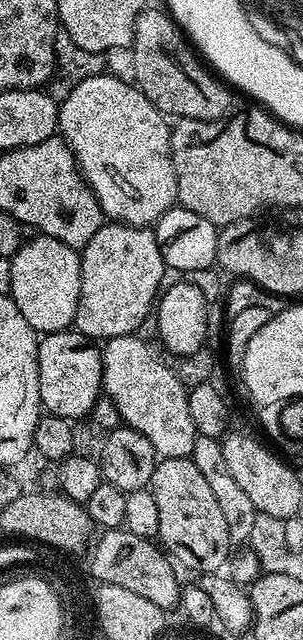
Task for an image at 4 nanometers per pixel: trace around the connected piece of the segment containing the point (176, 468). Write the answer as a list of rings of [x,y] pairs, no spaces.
[[[192,456],[183,458],[160,458],[155,467],[155,475],[151,475],[151,483],[149,484],[148,490],[149,494],[151,494],[155,499],[155,508],[159,510],[159,531],[157,532],[157,537],[159,538],[160,544],[163,546],[165,553],[168,554],[168,556],[172,558],[181,569],[182,567],[185,569],[194,569],[194,574],[200,575],[203,573],[218,572],[218,570],[222,568],[220,565],[223,564],[224,561],[226,564],[231,557],[231,548],[229,549],[229,547],[231,547],[231,540],[228,535],[227,522],[223,517],[222,508],[219,507],[218,500],[215,499],[214,492],[211,491],[210,484],[207,483],[202,472],[199,471],[199,468],[197,468],[193,462]]]

